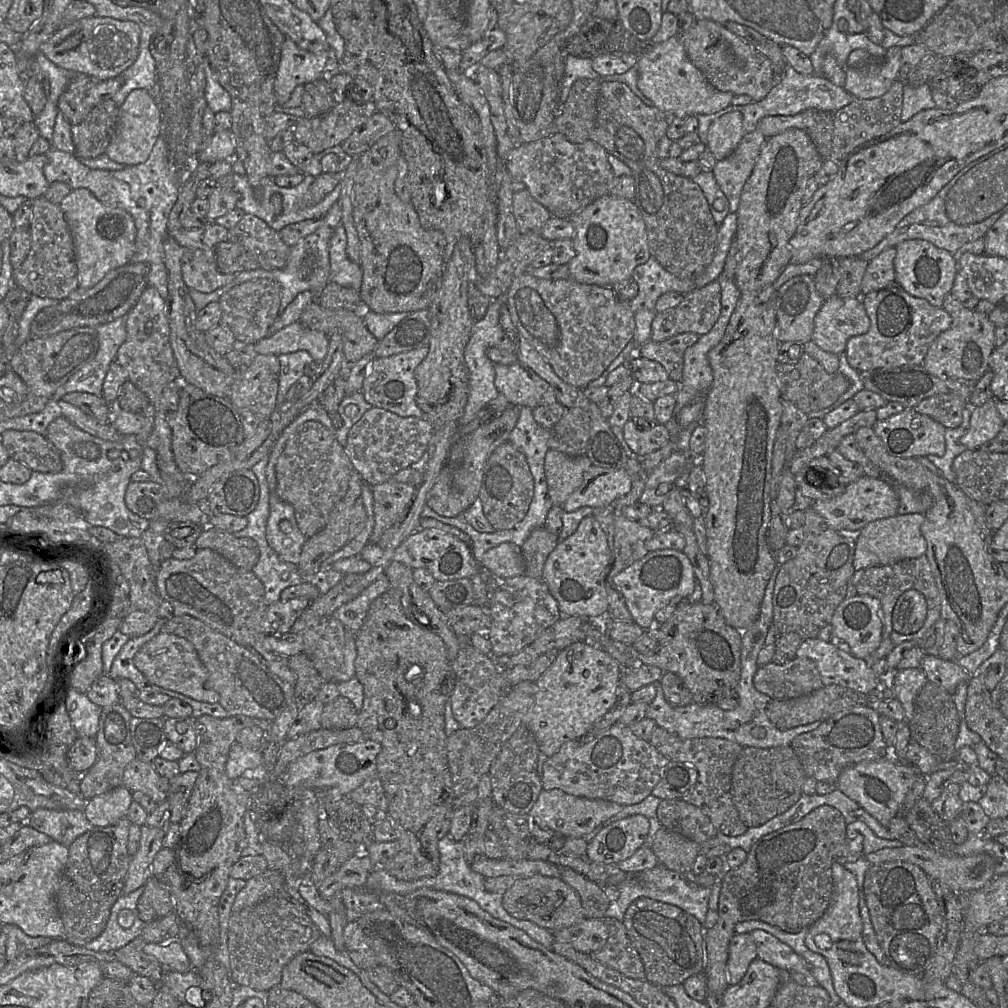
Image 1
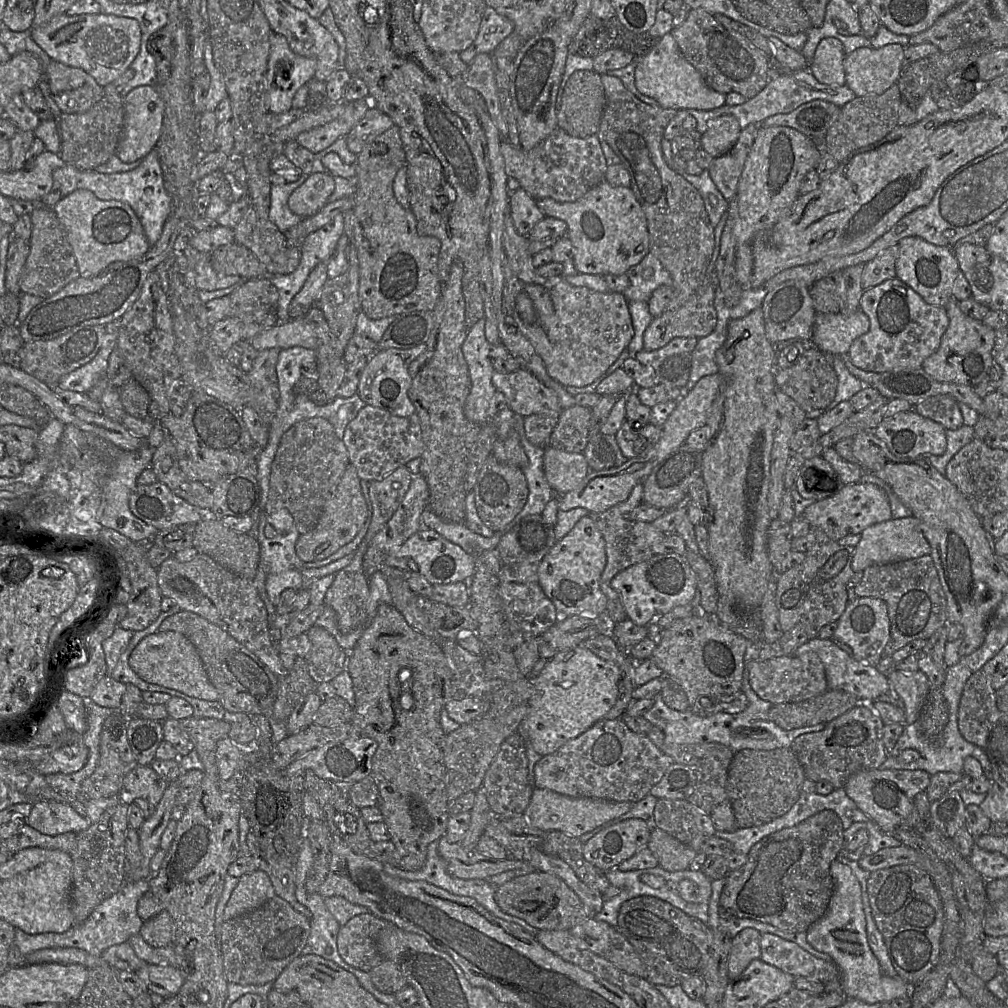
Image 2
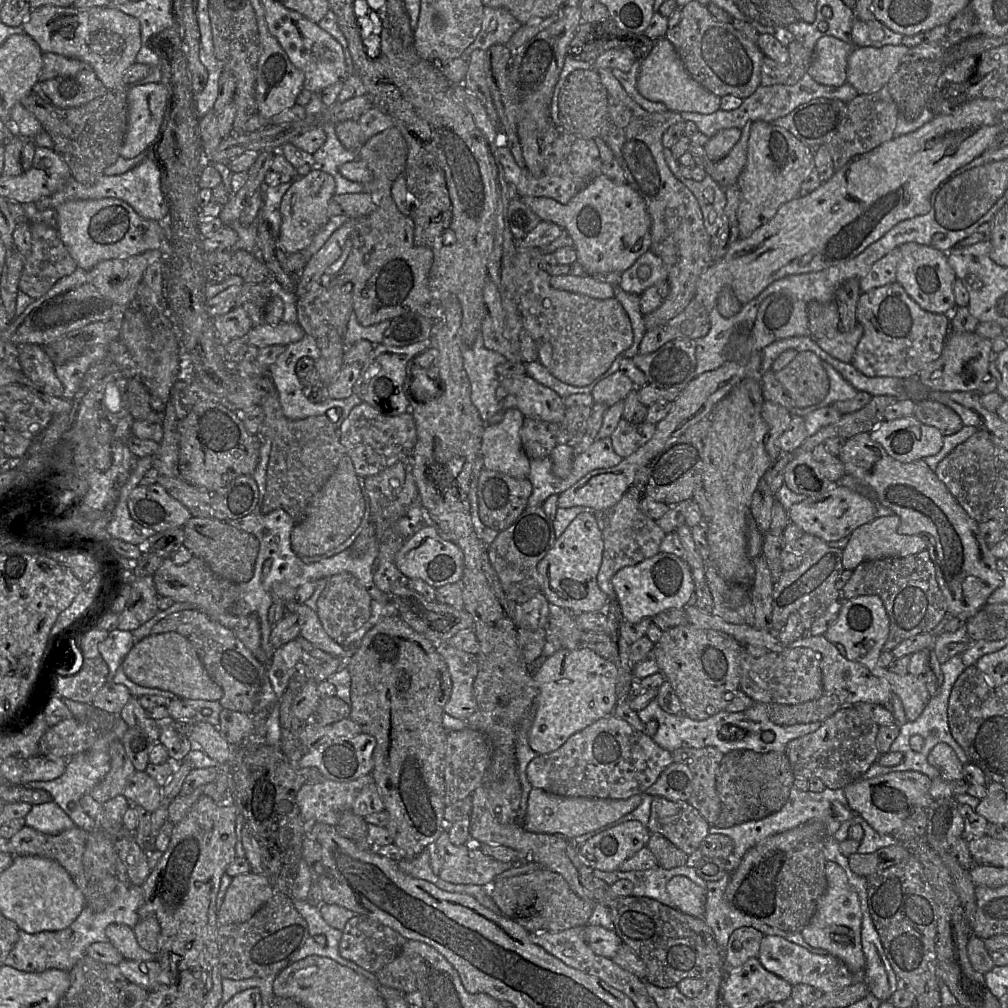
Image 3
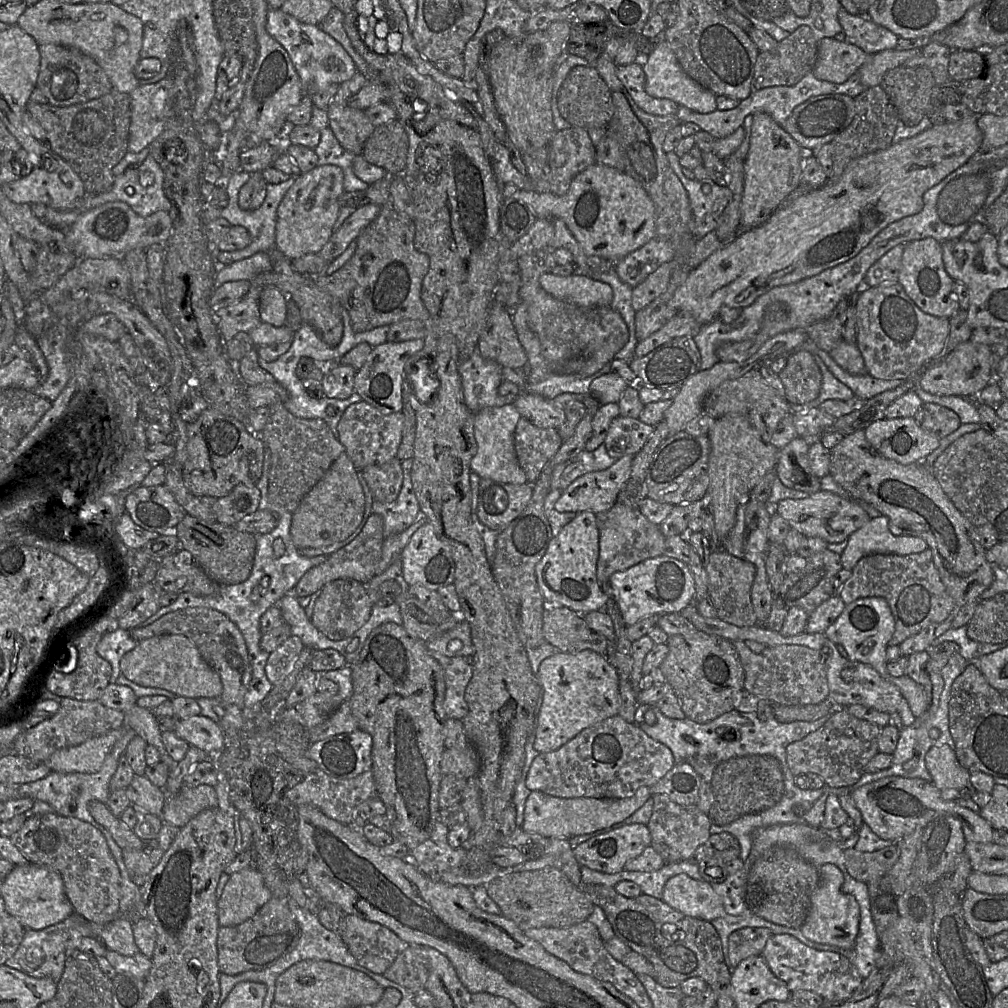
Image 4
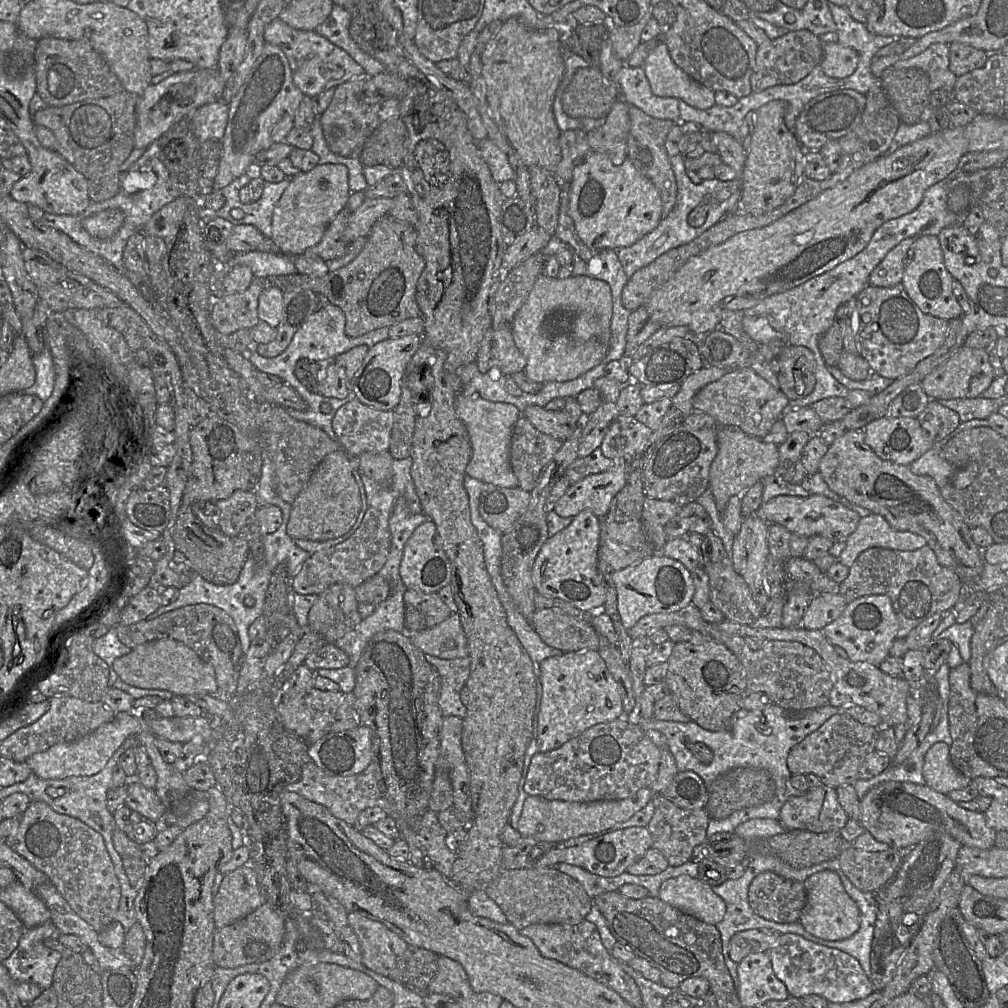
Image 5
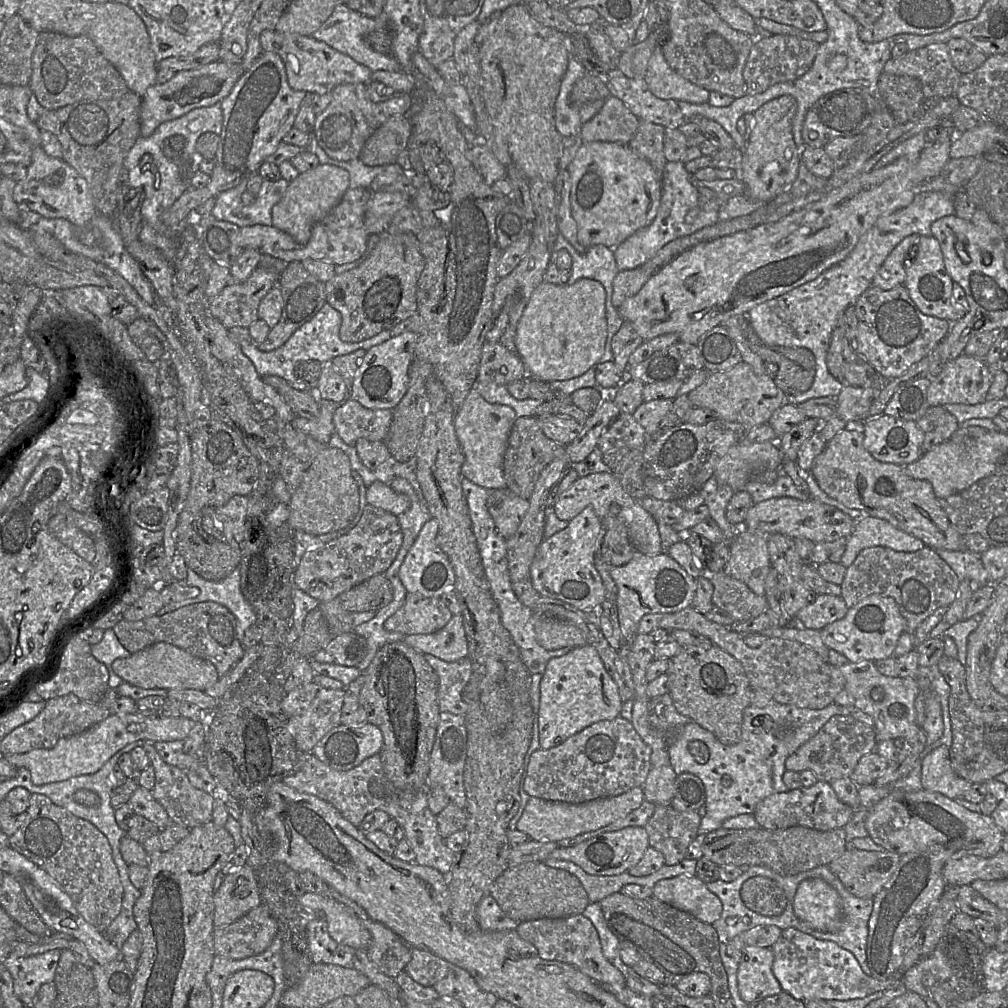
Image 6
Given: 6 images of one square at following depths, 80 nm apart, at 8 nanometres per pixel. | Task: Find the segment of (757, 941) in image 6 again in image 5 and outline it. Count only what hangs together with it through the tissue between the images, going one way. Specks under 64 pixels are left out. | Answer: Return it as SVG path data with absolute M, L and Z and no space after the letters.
M758 928L740 931L729 942L729 957L739 964L747 955L768 952L781 934L770 928Z

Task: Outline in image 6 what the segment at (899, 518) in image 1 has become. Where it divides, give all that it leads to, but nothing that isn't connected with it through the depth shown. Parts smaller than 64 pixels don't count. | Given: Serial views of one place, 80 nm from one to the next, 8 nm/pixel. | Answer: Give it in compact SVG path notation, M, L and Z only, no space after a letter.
M865 516L855 523L853 532L847 538L840 563L849 567L865 548L882 546L899 552L916 552L925 547L920 539L897 529L887 520Z

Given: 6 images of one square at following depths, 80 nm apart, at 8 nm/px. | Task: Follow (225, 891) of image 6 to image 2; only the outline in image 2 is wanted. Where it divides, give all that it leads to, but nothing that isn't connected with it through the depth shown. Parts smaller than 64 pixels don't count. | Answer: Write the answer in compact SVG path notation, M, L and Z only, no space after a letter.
M257 870L239 878L223 913L224 921L229 921L259 908L275 897L273 884L267 873Z

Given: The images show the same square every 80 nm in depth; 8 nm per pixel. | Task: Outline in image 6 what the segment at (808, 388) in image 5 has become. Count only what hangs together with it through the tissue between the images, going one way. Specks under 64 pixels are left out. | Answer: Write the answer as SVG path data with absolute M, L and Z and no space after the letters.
M748 318L746 337L750 349L765 363L774 363L778 366L773 380L785 395L798 395L811 387L815 377L816 362L810 350L802 347L771 346L764 343L754 332Z

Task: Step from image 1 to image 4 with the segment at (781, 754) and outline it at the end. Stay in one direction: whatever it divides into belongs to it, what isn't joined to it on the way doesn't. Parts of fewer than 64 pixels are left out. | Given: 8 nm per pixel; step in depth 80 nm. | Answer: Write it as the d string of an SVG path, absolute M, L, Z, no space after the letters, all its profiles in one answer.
M747 755L718 764L711 779L712 805L708 812L711 824L728 825L748 814L774 807L784 794L784 773L771 756Z

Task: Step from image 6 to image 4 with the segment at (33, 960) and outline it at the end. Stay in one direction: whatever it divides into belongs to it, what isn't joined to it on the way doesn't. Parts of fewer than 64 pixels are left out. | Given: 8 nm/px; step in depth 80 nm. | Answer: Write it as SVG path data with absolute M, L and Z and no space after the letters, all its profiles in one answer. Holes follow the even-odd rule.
M73 913L64 921L46 927L44 929L26 929L19 947L17 948L13 956L5 961L4 965L14 968L31 977L50 977L58 983L63 974L67 958L78 951L77 946L79 944L79 941L83 937L94 937L99 939L99 933L102 931L102 927L104 926L98 926L96 924L90 923L83 919L81 916ZM31 946L41 948L41 950L44 952L44 957L33 962L27 961L26 951Z

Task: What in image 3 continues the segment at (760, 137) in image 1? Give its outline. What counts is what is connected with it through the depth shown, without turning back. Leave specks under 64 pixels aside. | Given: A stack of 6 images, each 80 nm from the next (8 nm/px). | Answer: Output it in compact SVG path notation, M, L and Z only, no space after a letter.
M747 121L742 129L740 140L736 143L730 153L716 162L710 175L722 188L736 184L738 177L747 162L748 142L753 122Z

